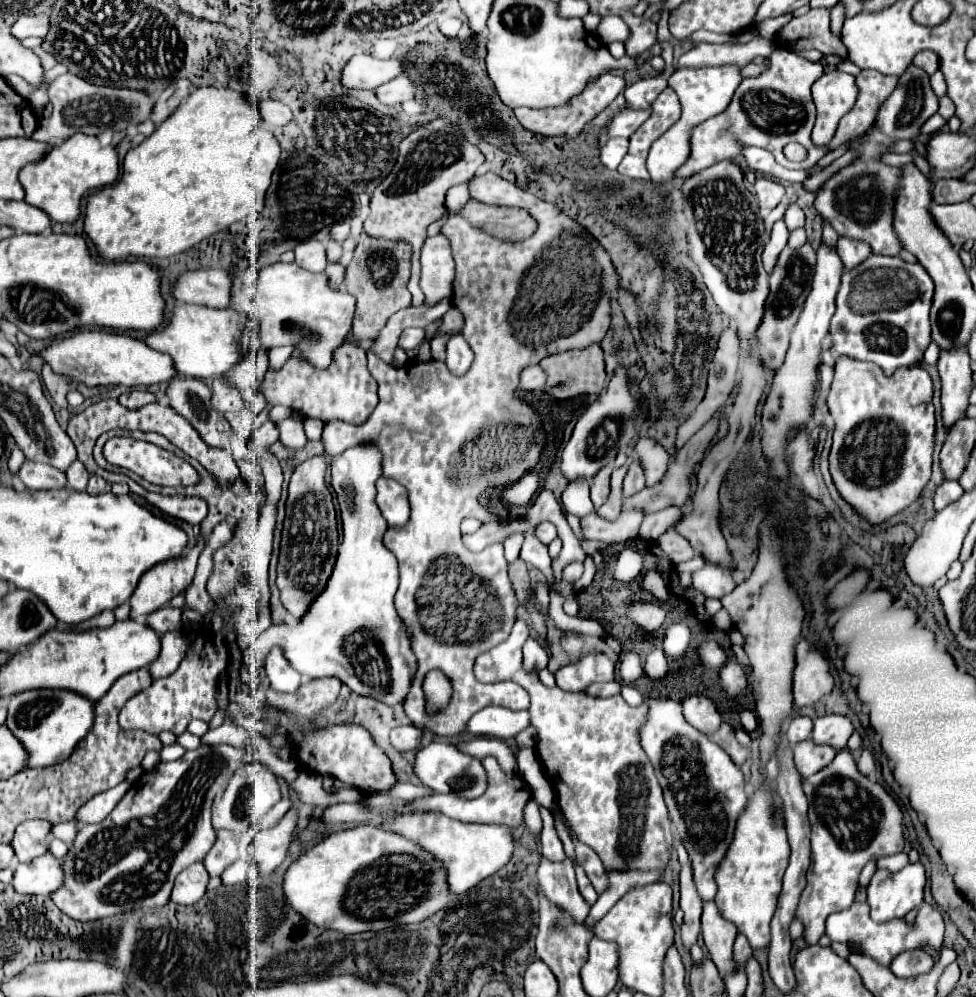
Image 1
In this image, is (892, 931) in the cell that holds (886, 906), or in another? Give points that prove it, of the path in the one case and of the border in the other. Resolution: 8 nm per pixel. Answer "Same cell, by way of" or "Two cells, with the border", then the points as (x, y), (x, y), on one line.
Two cells, with the border (866, 901), (868, 904), (868, 909), (870, 909), (870, 917), (876, 923), (882, 924), (891, 922), (895, 919), (905, 919)

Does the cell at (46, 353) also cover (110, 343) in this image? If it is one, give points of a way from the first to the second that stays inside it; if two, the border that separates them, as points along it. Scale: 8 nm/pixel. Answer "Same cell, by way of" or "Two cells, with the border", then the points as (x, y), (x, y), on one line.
Same cell, by way of (78, 347)

